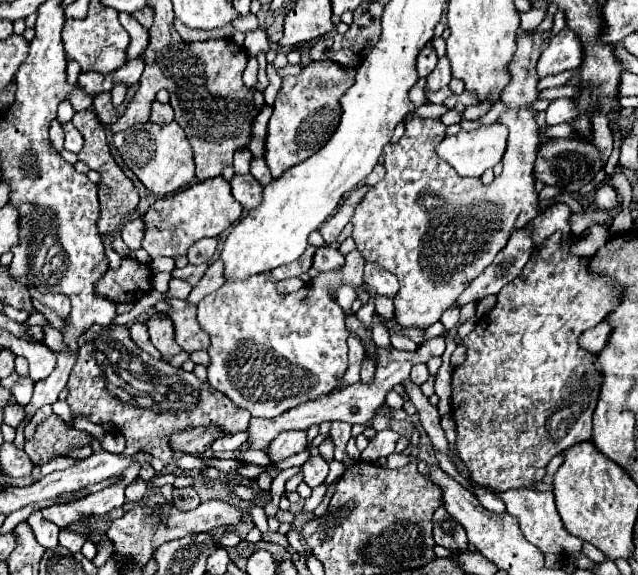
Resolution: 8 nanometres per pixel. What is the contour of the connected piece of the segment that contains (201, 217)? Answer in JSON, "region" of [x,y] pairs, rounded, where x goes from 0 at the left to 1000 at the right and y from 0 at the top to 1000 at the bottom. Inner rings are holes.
{"region":[[[350,308],[324,311],[296,322],[290,332],[281,332],[268,343],[246,346],[224,374],[227,412],[224,433],[237,450],[246,447],[284,447],[293,443],[296,430],[318,412],[337,412],[359,398],[381,370],[381,360],[365,346],[359,318]]]}

